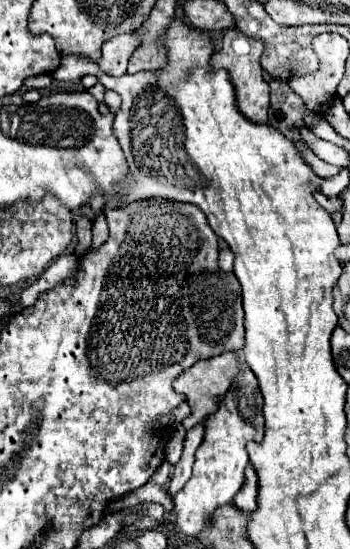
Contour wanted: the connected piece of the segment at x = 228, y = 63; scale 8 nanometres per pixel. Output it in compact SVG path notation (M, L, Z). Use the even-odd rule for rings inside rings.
M231 28L225 32L223 38L223 46L219 52L215 52L211 56L211 68L213 70L227 70L229 72L229 80L235 88L235 104L239 108L239 112L257 124L265 124L267 122L267 110L269 110L269 84L263 78L263 68L259 64L259 58L263 54L263 44L259 40L247 38L245 34L241 34L237 28Z

